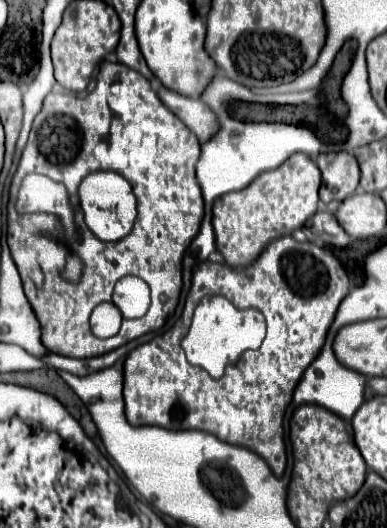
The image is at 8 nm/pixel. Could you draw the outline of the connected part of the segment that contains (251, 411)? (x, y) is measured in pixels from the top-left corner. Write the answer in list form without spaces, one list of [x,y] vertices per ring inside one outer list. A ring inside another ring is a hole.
[[[282,236],[270,242],[260,258],[248,268],[234,269],[226,264],[212,264],[203,261],[196,265],[182,318],[164,334],[152,338],[150,342],[138,346],[130,352],[124,364],[124,402],[126,416],[132,426],[160,426],[168,430],[204,430],[216,438],[244,446],[260,454],[272,468],[272,472],[282,478],[286,468],[286,446],[284,446],[284,412],[292,402],[294,388],[302,378],[304,370],[320,354],[330,324],[334,322],[336,310],[350,288],[350,276],[340,264],[340,260],[328,250],[312,242],[296,242],[292,236]],[[223,295],[236,308],[256,308],[266,318],[266,338],[256,352],[244,352],[236,364],[230,364],[222,378],[214,380],[210,374],[198,366],[190,366],[178,342],[186,336],[191,324],[193,309],[205,296]]]

